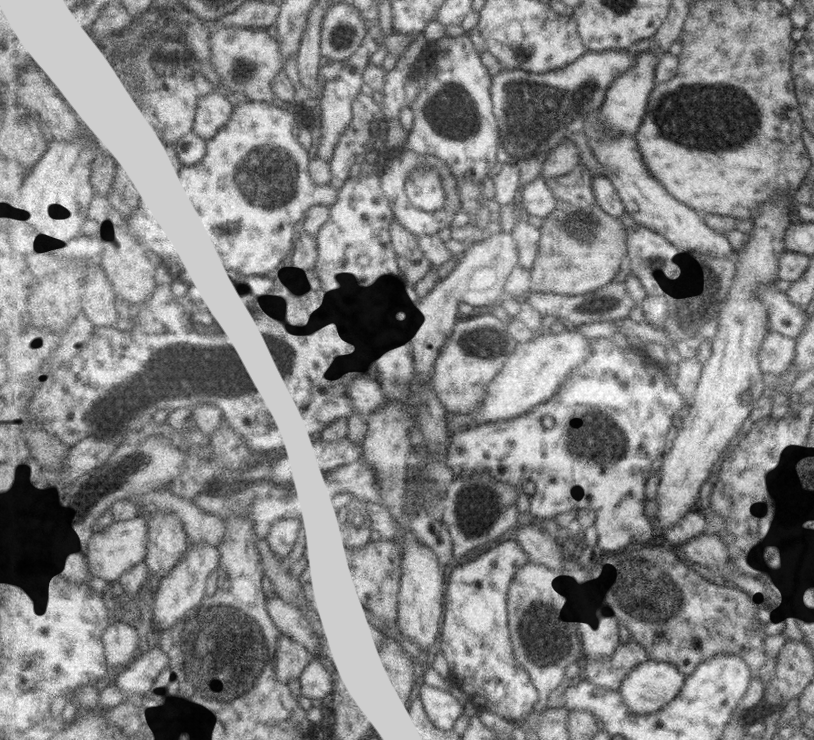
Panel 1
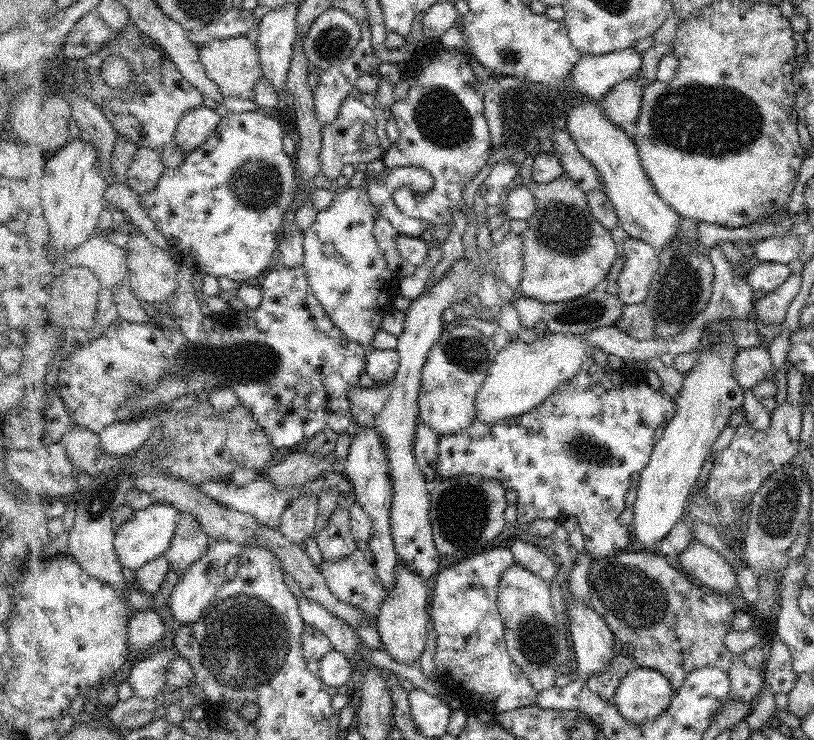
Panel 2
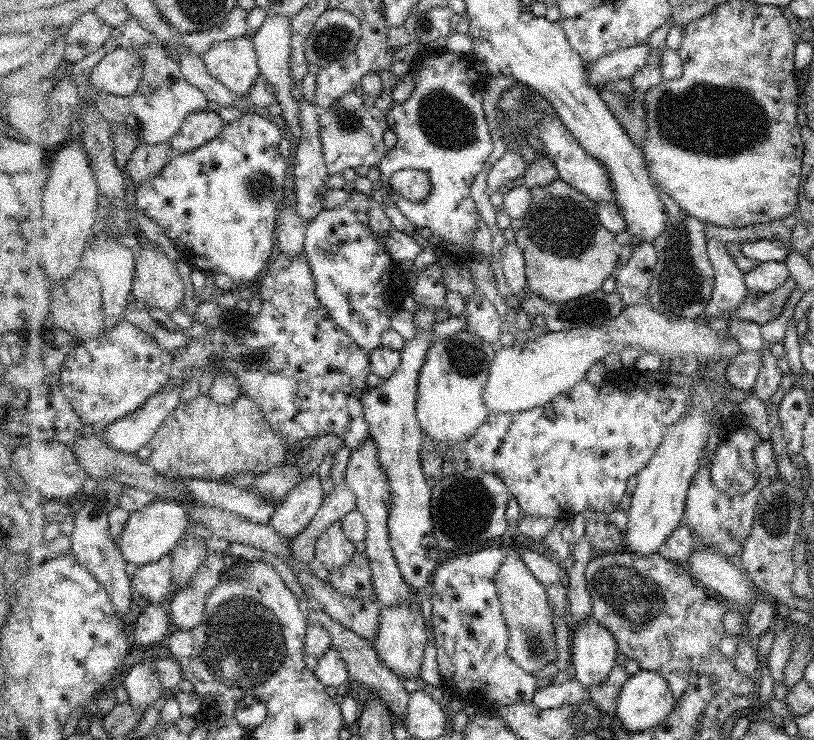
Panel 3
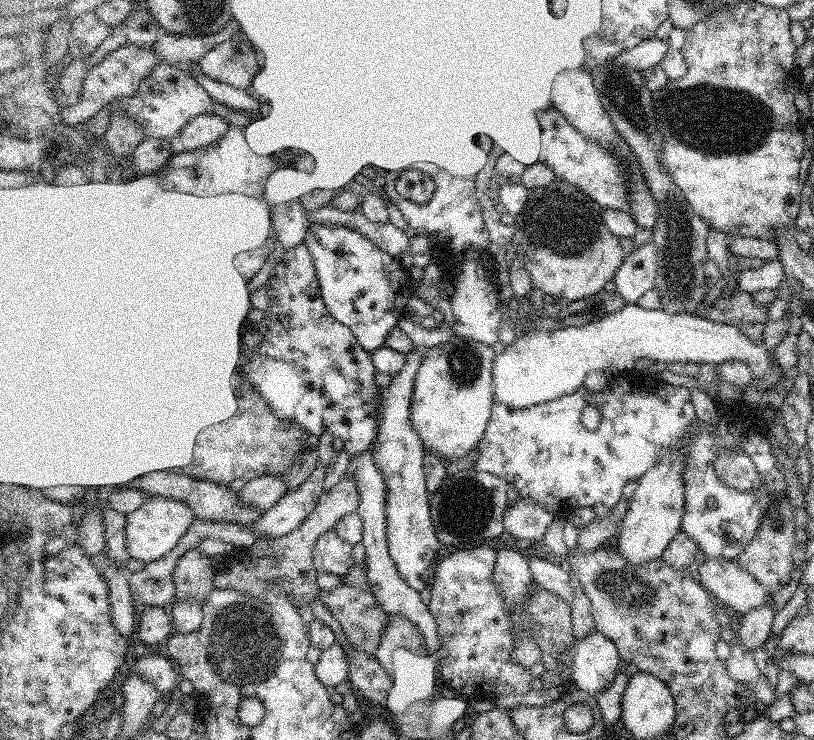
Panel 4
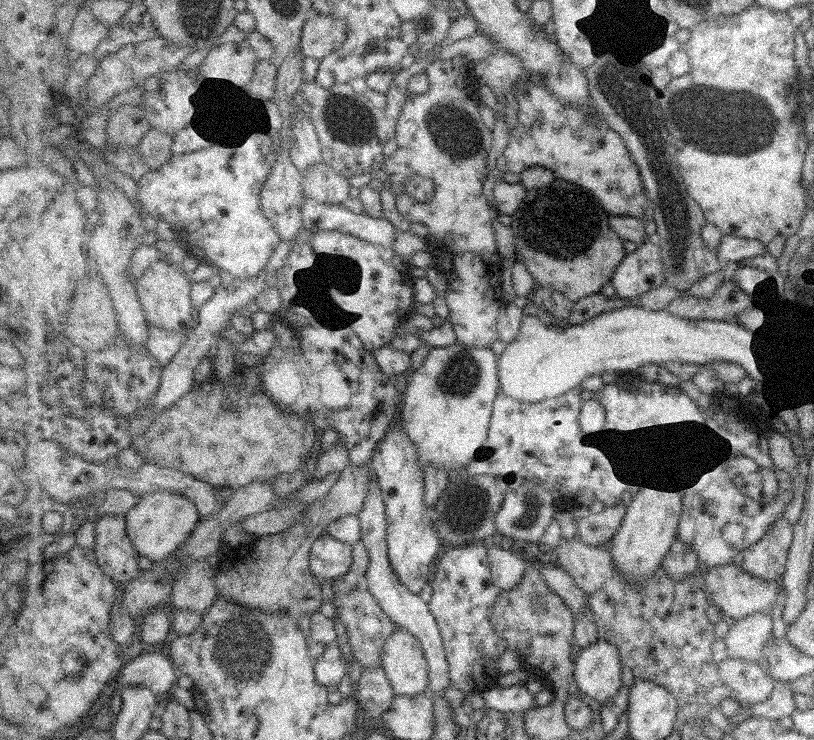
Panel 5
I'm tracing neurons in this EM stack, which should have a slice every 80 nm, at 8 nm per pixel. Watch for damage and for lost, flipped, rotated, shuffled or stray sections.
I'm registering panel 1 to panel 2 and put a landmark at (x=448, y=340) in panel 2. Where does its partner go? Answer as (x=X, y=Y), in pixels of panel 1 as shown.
(x=463, y=333)

